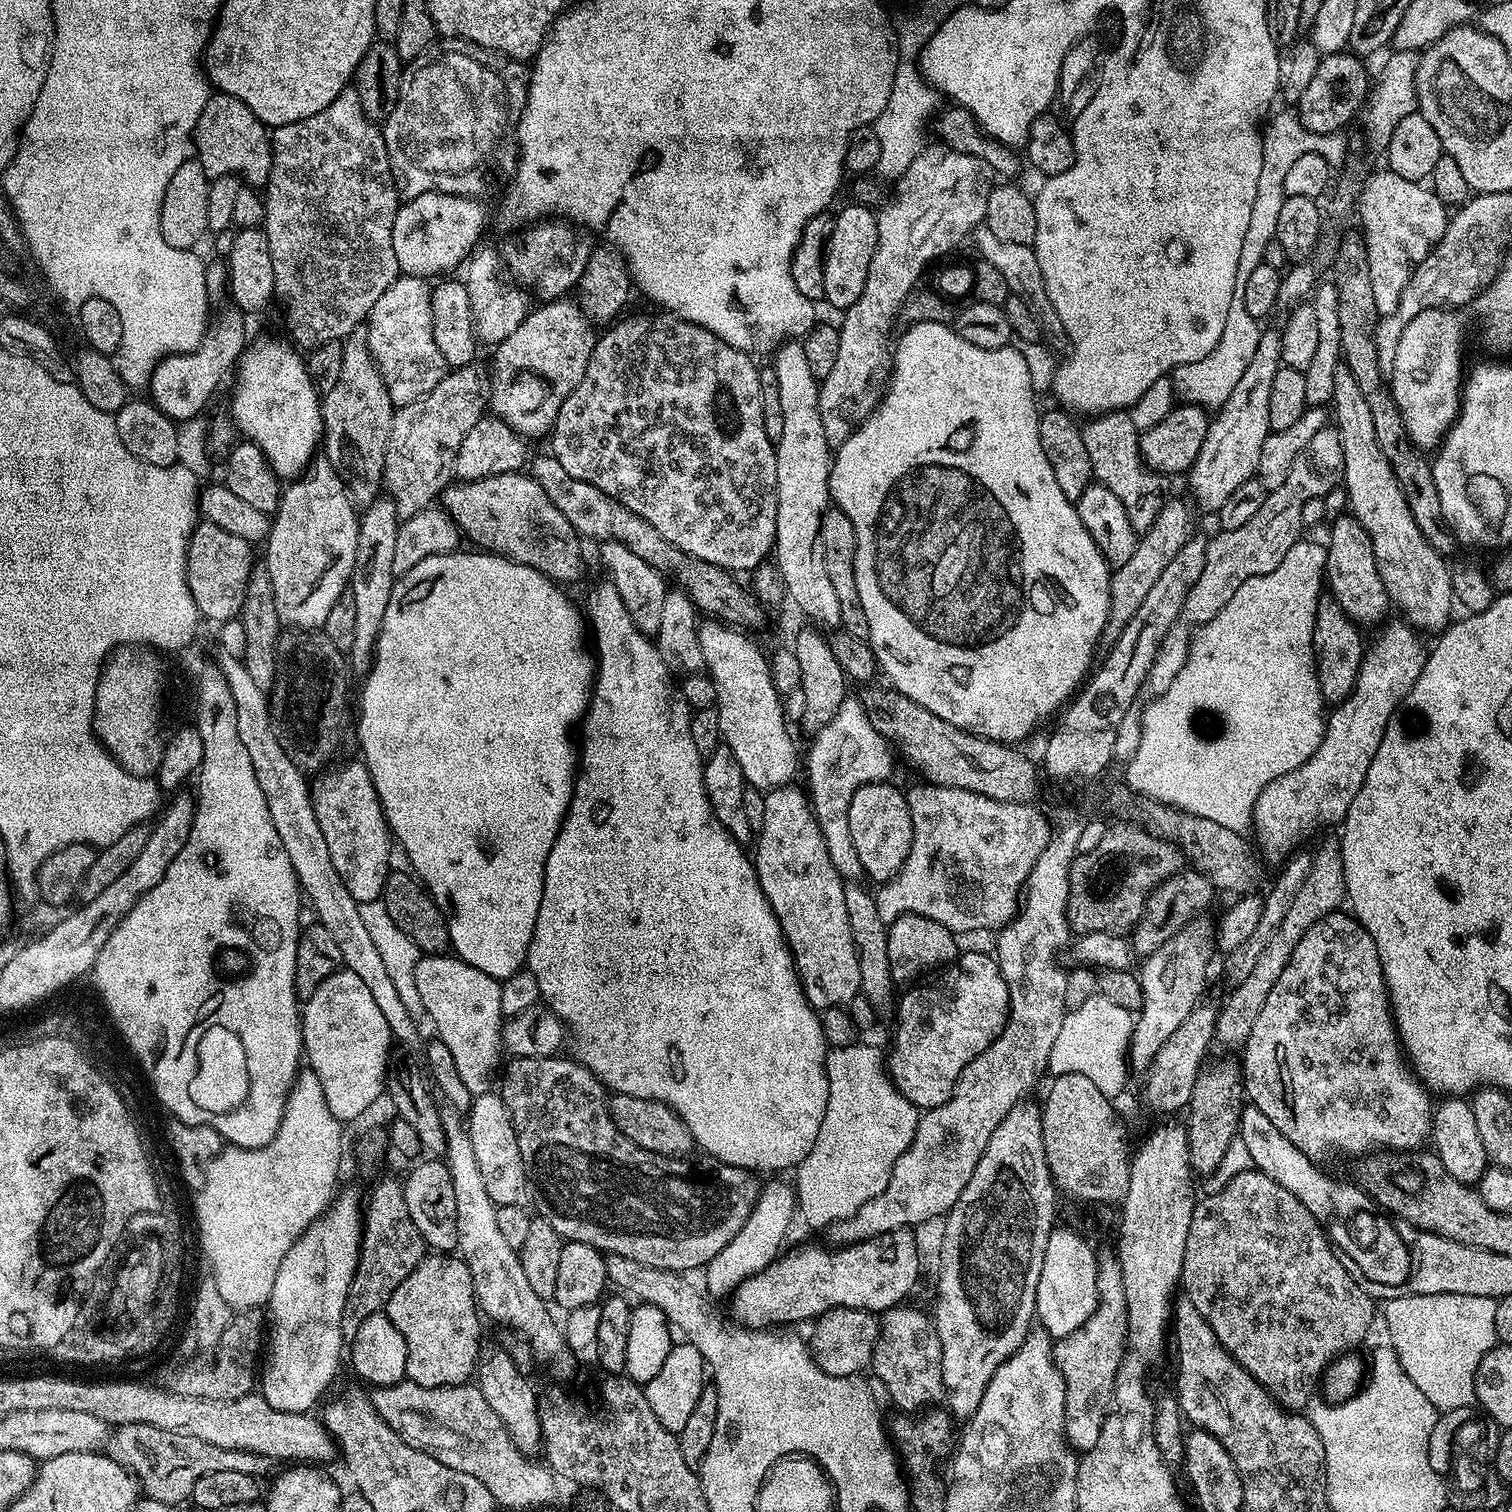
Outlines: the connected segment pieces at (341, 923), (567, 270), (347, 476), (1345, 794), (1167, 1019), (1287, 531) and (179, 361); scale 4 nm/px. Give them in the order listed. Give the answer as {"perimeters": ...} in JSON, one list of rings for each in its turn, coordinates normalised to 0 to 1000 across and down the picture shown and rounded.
{"perimeters":[[[[147,432],[144,438],[150,453],[152,454],[152,459],[154,460],[157,485],[165,497],[169,515],[171,515],[173,526],[176,528],[179,544],[184,549],[184,554],[186,555],[192,572],[194,573],[199,589],[209,602],[210,609],[216,612],[219,620],[223,624],[227,640],[236,644],[245,655],[248,663],[255,674],[259,685],[263,688],[265,687],[270,693],[276,692],[278,683],[272,673],[273,670],[266,663],[265,657],[256,644],[249,624],[238,606],[237,598],[221,575],[216,554],[214,554],[210,539],[208,538],[204,517],[202,511],[198,510],[189,499],[186,486],[181,483],[175,456],[171,454],[159,436]]],[[[360,144],[353,147],[351,151],[352,157],[350,159],[332,164],[332,172],[335,179],[337,177],[339,180],[338,182],[345,188],[349,189],[353,194],[354,192],[358,196],[358,199],[375,196],[378,194],[376,192],[378,190],[379,192],[383,188],[385,179],[388,179],[388,173],[390,173],[393,163],[392,157],[373,144]]],[[[243,216],[235,217],[227,228],[224,251],[214,260],[212,268],[214,277],[213,299],[228,317],[233,333],[243,335],[247,333],[253,325],[255,292],[258,290],[261,268],[251,243],[243,231]]],[[[919,410],[915,413],[915,419],[911,422],[910,427],[908,429],[907,427],[902,432],[902,437],[899,439],[899,445],[897,449],[897,456],[891,463],[883,466],[878,472],[876,487],[870,498],[861,507],[853,509],[853,512],[843,515],[843,517],[838,519],[835,525],[832,525],[832,530],[828,536],[828,544],[829,551],[831,550],[830,558],[835,568],[837,566],[839,569],[851,569],[860,560],[860,555],[866,552],[872,545],[877,544],[886,546],[893,536],[893,530],[896,530],[896,525],[901,522],[901,517],[903,517],[903,509],[906,509],[906,504],[909,504],[909,499],[911,499],[911,493],[914,493],[917,480],[923,473],[935,451],[938,451],[946,431],[945,427],[942,427],[942,421],[931,410]]],[[[796,607],[788,608],[779,618],[776,618],[766,628],[756,633],[753,646],[755,651],[755,665],[749,678],[749,688],[746,690],[746,700],[749,707],[758,708],[762,704],[763,697],[769,694],[771,687],[784,676],[784,673],[794,663],[799,651],[799,637],[803,629],[803,614]]],[[[877,282],[874,284],[872,284],[872,287],[869,287],[869,290],[866,290],[866,292],[864,292],[864,295],[861,295],[858,303],[856,303],[856,308],[853,308],[853,313],[851,313],[851,319],[848,319],[848,321],[839,325],[837,332],[835,332],[835,335],[822,348],[819,348],[819,351],[813,352],[805,351],[805,354],[802,354],[800,356],[798,373],[795,374],[795,380],[793,380],[792,385],[790,385],[790,388],[787,388],[787,393],[784,393],[784,398],[782,401],[780,408],[776,411],[776,414],[774,414],[774,417],[771,417],[771,422],[769,422],[766,433],[759,444],[759,448],[757,449],[755,458],[757,461],[768,460],[774,454],[774,451],[776,451],[776,448],[779,447],[779,443],[784,440],[786,431],[788,427],[789,418],[792,414],[802,410],[811,401],[811,398],[813,398],[813,396],[816,396],[816,393],[819,390],[819,388],[821,388],[821,385],[824,385],[828,381],[834,381],[843,377],[843,374],[845,374],[845,372],[848,372],[848,369],[851,369],[853,361],[856,361],[857,358],[860,356],[862,352],[860,351],[862,349],[862,344],[864,347],[862,335],[864,335],[865,331],[869,330],[870,328],[877,327],[883,320],[884,322],[887,319],[888,313],[889,298],[886,287],[883,282]]],[[[151,202],[144,212],[142,210],[142,214],[135,220],[134,226],[128,232],[116,233],[104,240],[99,250],[97,259],[105,272],[110,274],[115,279],[127,278],[134,273],[138,264],[147,253],[148,248],[150,246],[151,248],[155,244],[159,234],[161,233],[163,226],[165,224],[164,220],[161,218],[161,212],[162,207],[155,202]]]]}

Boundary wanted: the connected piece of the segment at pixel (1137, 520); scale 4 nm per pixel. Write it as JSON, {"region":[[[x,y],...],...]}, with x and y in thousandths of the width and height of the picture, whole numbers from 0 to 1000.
{"region":[[[743,271],[728,272],[723,274],[719,281],[715,282],[716,292],[718,292],[718,300],[721,300],[721,308],[724,319],[731,320],[739,327],[745,335],[745,340],[747,342],[747,348],[751,353],[761,351],[763,348],[763,343],[766,343],[766,337],[769,337],[771,331],[773,330],[772,314],[762,312],[754,302],[755,284],[751,283],[750,278]]]}

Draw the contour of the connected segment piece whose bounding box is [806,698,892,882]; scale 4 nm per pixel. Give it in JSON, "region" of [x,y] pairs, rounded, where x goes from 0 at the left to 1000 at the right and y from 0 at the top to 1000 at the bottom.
{"region":[[[559,462],[554,467],[554,471],[543,482],[536,487],[537,493],[534,495],[534,519],[533,518],[537,535],[540,538],[540,543],[544,549],[544,554],[546,554],[546,562],[549,565],[549,570],[552,570],[552,575],[563,583],[571,577],[571,573],[567,569],[567,562],[565,562],[565,554],[562,554],[562,528],[570,520],[573,519],[583,519],[588,515],[590,511],[590,497],[588,490],[577,479],[571,466],[566,462]]]}

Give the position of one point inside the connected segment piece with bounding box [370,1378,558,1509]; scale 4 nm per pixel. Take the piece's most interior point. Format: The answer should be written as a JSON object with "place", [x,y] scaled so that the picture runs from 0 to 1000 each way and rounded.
{"place":[301,942]}

